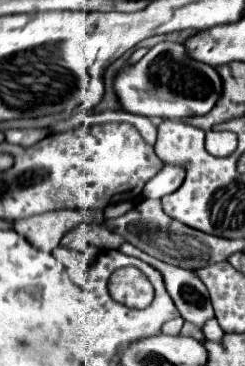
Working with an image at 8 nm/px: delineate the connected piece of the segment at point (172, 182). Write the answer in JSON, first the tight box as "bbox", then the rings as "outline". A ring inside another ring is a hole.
{"bbox":[143,165,185,197],"outline":[[[165,165],[157,177],[149,179],[145,189],[143,189],[143,197],[165,197],[173,191],[177,191],[181,187],[185,179],[185,171],[179,167],[171,167]]]}

